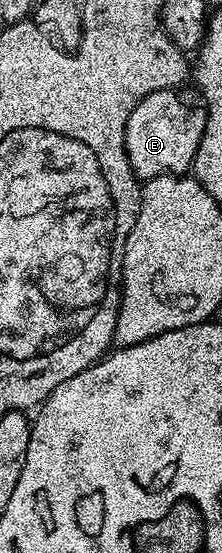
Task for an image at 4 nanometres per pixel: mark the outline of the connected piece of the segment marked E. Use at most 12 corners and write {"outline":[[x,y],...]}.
{"outline":[[155,90],[128,114],[138,181],[193,169],[206,105]]}

